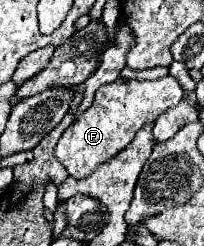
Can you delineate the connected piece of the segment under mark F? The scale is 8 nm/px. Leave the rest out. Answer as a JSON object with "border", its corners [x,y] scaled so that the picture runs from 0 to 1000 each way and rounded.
{"border":[[[848,305],[770,329],[574,321],[564,337],[525,337],[466,370],[466,411],[446,419],[446,435],[319,524],[319,541],[279,573],[270,638],[309,663],[348,720],[417,728],[485,671],[593,622],[701,508],[760,500],[799,451],[858,435],[897,402],[897,386],[907,370]]]}

